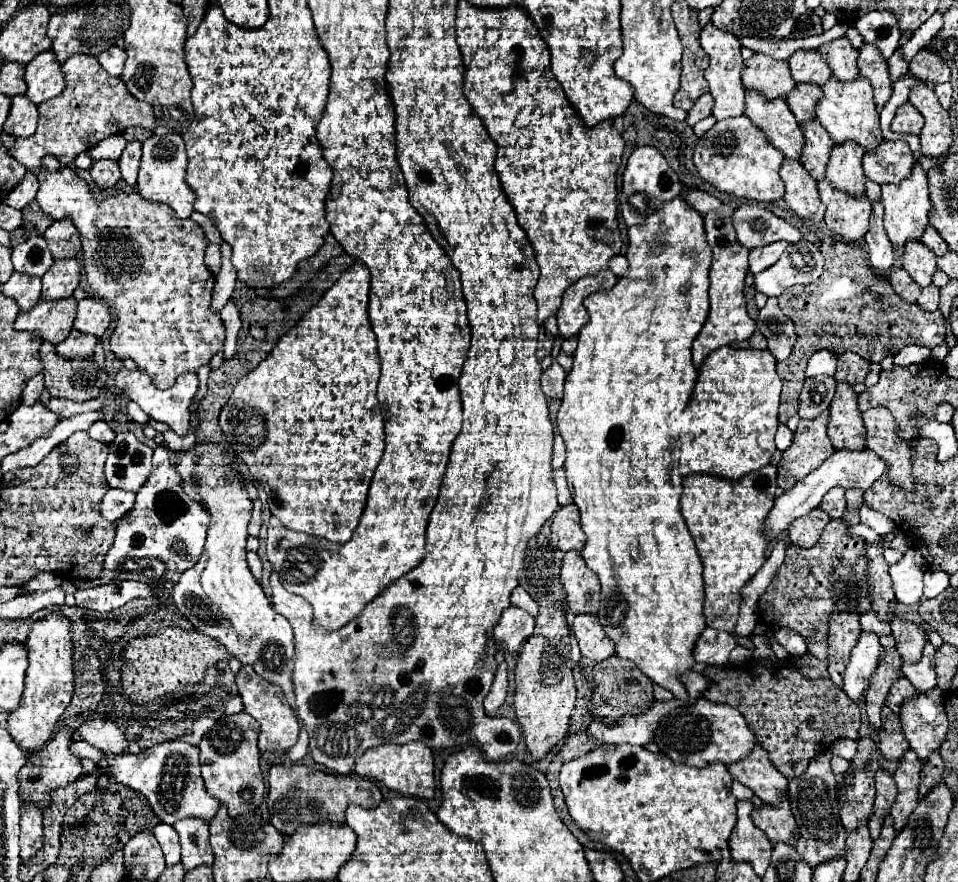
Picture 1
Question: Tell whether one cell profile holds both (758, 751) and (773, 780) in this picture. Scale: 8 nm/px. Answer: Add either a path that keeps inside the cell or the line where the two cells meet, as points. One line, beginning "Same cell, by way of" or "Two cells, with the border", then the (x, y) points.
Same cell, by way of (765, 762)

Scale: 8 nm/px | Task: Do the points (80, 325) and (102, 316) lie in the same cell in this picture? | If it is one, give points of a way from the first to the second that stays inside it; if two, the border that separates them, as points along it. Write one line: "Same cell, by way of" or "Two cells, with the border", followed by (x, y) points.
Same cell, by way of (93, 324)

